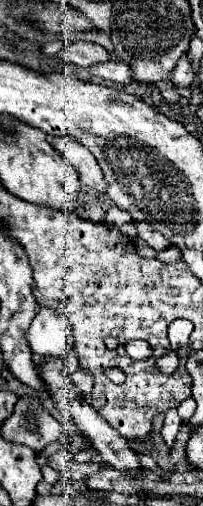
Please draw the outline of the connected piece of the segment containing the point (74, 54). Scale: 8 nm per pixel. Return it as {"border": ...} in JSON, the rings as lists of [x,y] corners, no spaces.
{"border":[[[73,42],[73,44],[69,44],[67,48],[63,48],[61,58],[63,58],[65,62],[75,64],[75,66],[89,68],[89,66],[93,66],[93,64],[107,62],[107,60],[109,60],[109,52],[107,52],[103,46],[93,44],[93,42]]]}

